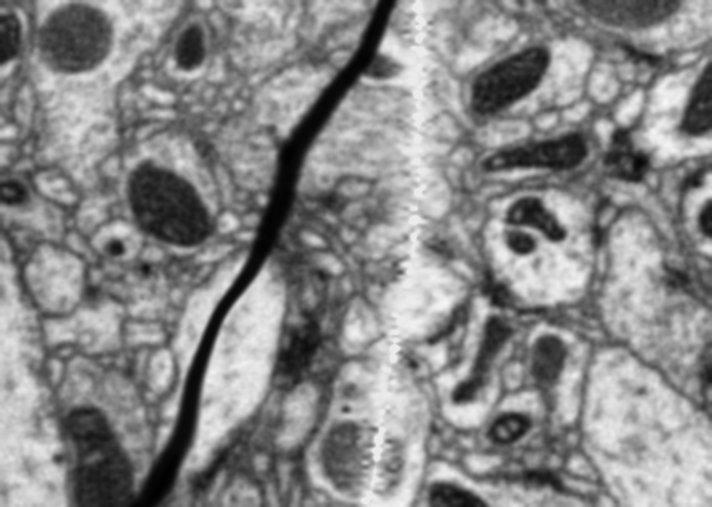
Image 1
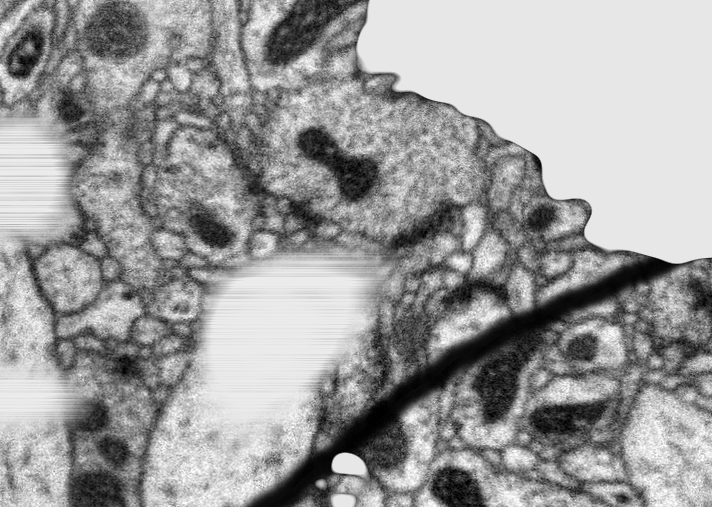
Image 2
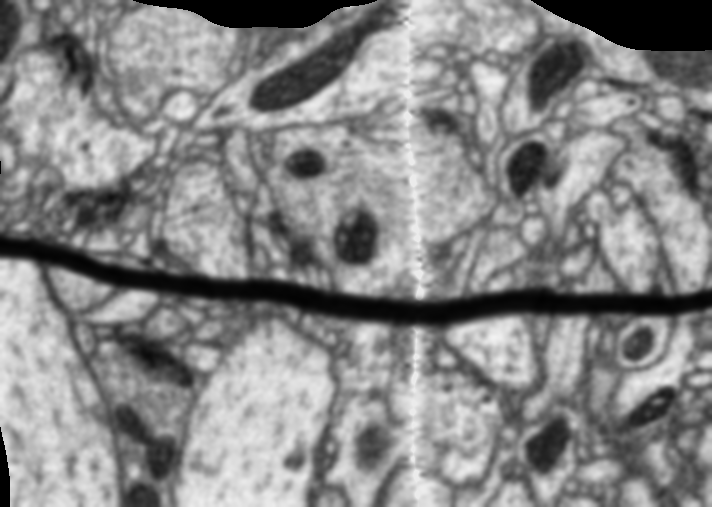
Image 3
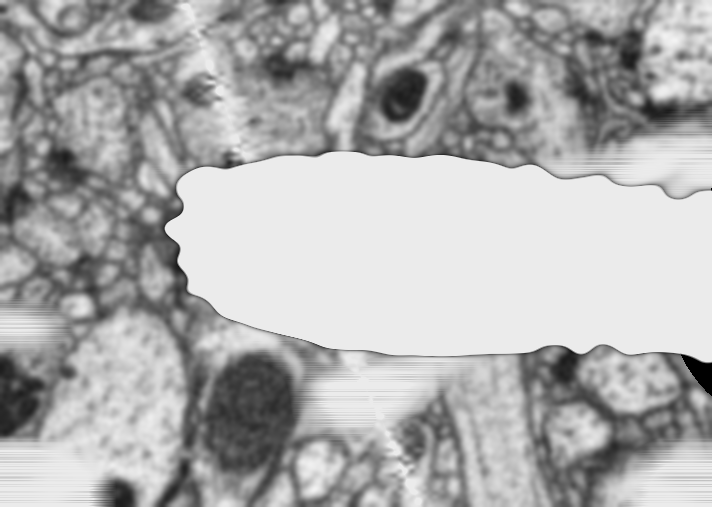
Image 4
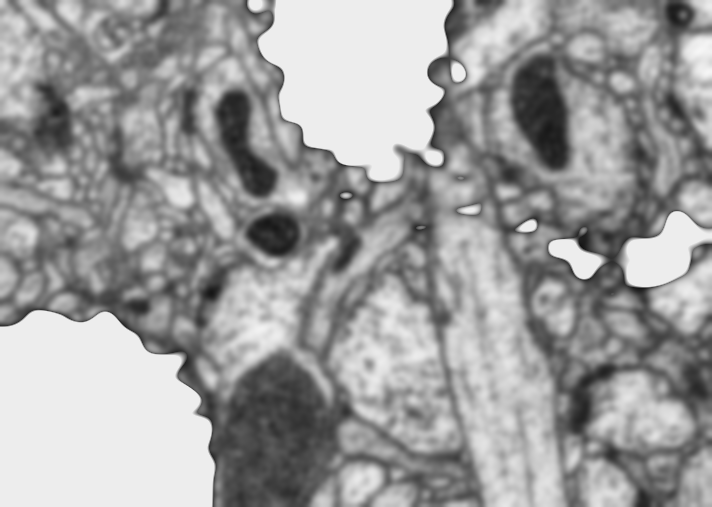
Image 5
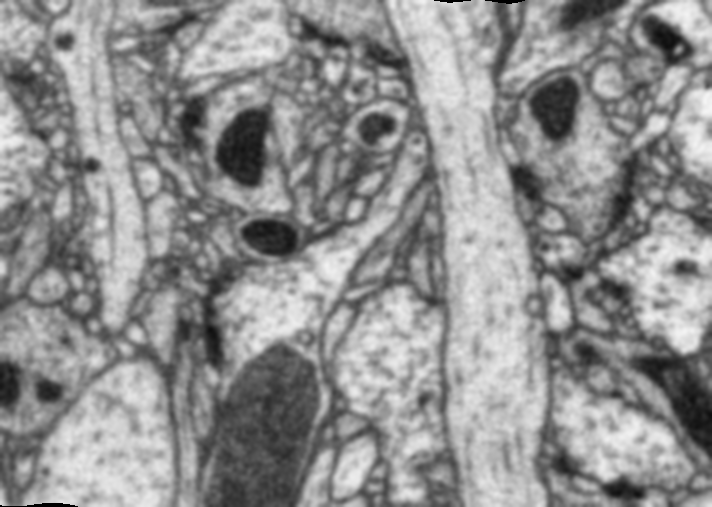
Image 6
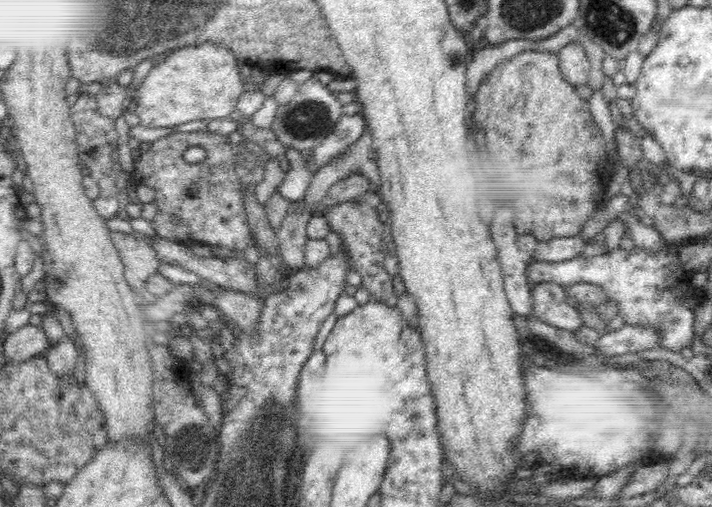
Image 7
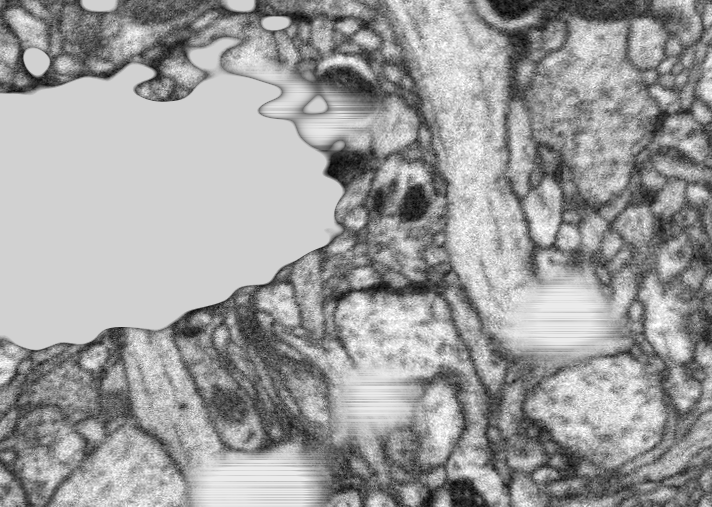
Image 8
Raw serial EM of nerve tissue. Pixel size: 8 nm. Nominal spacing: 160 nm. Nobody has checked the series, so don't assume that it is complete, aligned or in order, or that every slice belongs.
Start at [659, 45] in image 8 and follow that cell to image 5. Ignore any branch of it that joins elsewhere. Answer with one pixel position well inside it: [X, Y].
[587, 47]

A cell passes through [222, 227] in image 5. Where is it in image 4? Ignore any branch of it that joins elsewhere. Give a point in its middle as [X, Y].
[156, 148]

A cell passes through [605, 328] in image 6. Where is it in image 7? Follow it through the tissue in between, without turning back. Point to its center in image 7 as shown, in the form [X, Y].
[550, 307]

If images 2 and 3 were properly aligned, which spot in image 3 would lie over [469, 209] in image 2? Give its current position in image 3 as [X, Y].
[471, 233]

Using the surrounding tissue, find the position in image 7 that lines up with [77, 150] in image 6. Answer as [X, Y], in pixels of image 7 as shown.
[38, 210]

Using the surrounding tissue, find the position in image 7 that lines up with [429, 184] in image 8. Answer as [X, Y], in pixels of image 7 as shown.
[379, 208]

